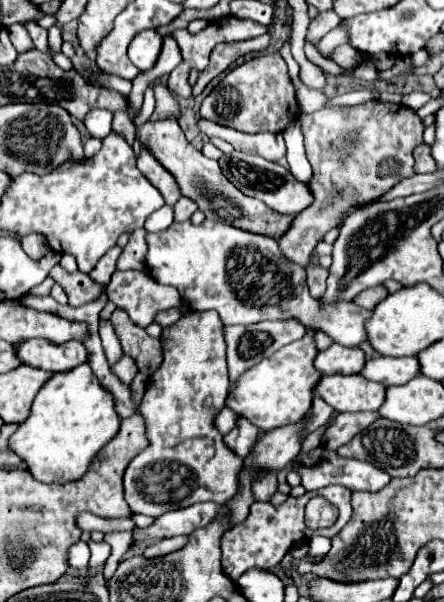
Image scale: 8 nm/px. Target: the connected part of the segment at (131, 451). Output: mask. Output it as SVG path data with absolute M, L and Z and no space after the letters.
M134 414L120 424L120 432L112 442L108 442L92 460L90 468L82 476L82 510L80 512L92 512L92 514L118 514L118 518L126 518L130 514L130 508L126 506L124 492L122 492L122 474L128 466L128 462L146 448L146 436L144 436L144 418L140 414Z

